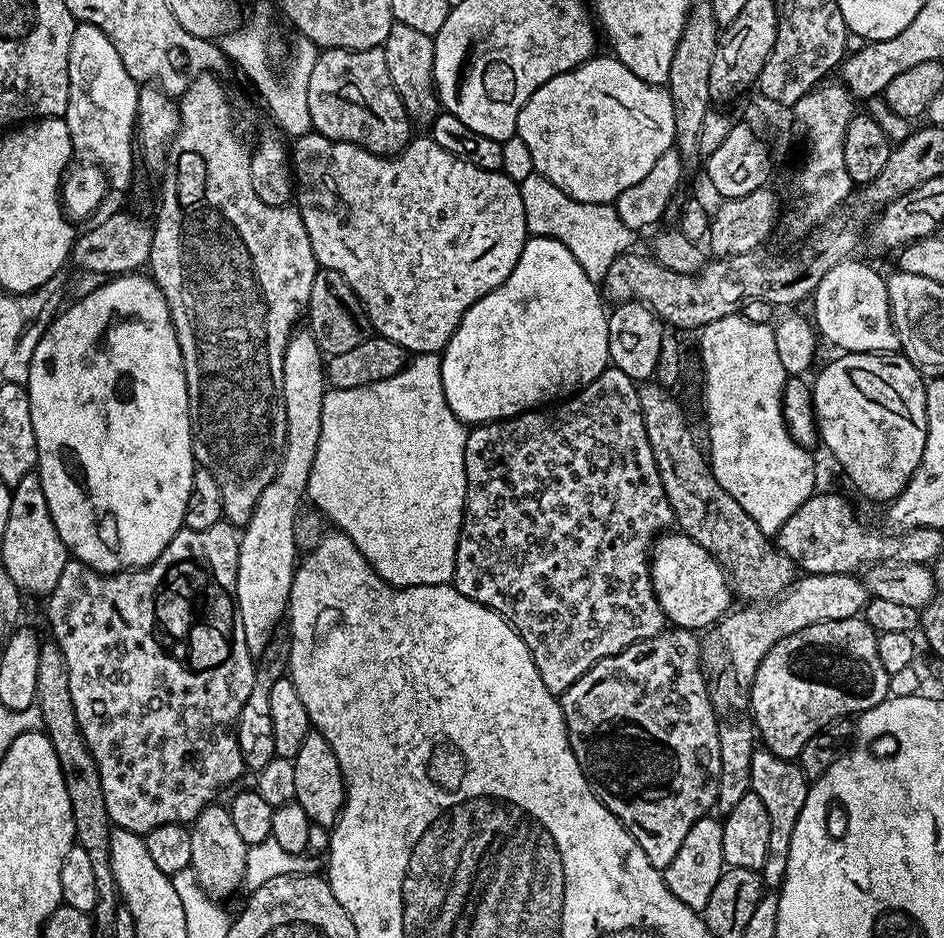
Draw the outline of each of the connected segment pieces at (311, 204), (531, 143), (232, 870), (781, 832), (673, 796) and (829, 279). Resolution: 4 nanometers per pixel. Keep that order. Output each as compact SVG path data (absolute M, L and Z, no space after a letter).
M315 130L308 131L304 136L295 137L293 144L296 145L292 144L290 148L295 181L294 204L300 210L302 222L306 222L306 234L310 234L310 246L314 250L317 265L342 274L342 278L350 282L354 294L358 294L368 315L371 331L375 335L384 336L390 342L398 342L398 346L402 346L408 354L439 353L448 345L448 340L454 334L458 322L462 322L462 314L466 314L466 310L470 310L470 306L474 306L478 298L490 294L490 290L502 286L502 282L510 278L510 270L514 270L529 238L526 210L522 210L522 194L517 181L501 171L482 170L442 150L442 146L438 146L438 142L434 142L431 135L419 136L409 140L408 145L395 156L375 156L357 144L332 140L328 136L321 136Z
M597 54L566 74L543 84L522 106L516 135L526 142L539 175L545 176L570 198L587 204L612 204L624 190L641 182L662 154L674 148L674 106L663 87L648 84L611 54Z
M213 802L201 810L200 815L190 825L191 869L196 872L197 880L215 898L223 898L227 892L245 883L247 852L249 844L242 842L238 830L234 827L232 813L220 802Z
M758 750L750 762L751 791L762 798L762 806L766 806L766 814L770 814L770 846L766 854L766 862L762 869L762 880L769 889L779 889L784 882L786 866L790 858L790 838L794 834L794 826L798 822L798 814L802 814L802 806L806 806L806 794L810 787L796 760L782 760L767 750Z
M672 626L654 638L634 642L586 670L563 692L559 702L574 758L578 758L589 786L624 823L652 865L663 870L678 854L690 826L709 815L718 798L721 721L716 720L718 709L712 703L710 681L702 663L701 637L695 631Z
M849 258L834 266L813 292L815 328L843 353L895 353L901 347L892 323L887 279L856 259Z

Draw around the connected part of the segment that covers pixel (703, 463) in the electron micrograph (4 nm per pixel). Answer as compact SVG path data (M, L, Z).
M655 382L641 383L639 389L638 406L646 426L646 438L662 478L662 490L666 490L666 498L672 507L675 527L698 542L702 550L709 552L723 566L735 595L744 599L741 601L775 600L797 579L796 565L760 529L758 522L754 522L754 518L750 518L750 514L746 514L746 510L718 486L709 457L700 453L688 429L684 408L672 397L673 393Z

